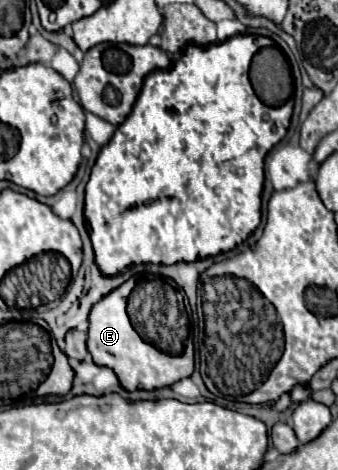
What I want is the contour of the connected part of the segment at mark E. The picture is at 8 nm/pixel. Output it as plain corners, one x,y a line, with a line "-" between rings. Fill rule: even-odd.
129,278
119,288
111,290
107,296
103,296
97,304
93,304
93,308
89,312
87,348
93,356
93,362
99,366
109,366
121,380
121,386
129,392
133,392
137,388
153,390
153,388
171,386
173,382
193,374
193,346
191,346
191,342
187,342
183,354
169,356
163,350
159,350
157,346
145,342
135,332
135,328
129,322
127,310
125,310
127,294
133,288
133,284
135,284
135,280

